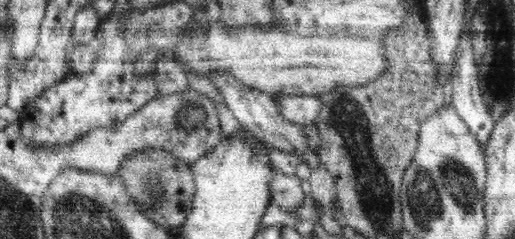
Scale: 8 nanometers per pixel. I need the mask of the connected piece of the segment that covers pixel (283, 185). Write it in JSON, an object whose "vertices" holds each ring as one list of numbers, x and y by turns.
{"vertices":[[280,171,271,172,269,189,274,202,287,212,296,210,303,204,304,192,296,175,286,175]]}

